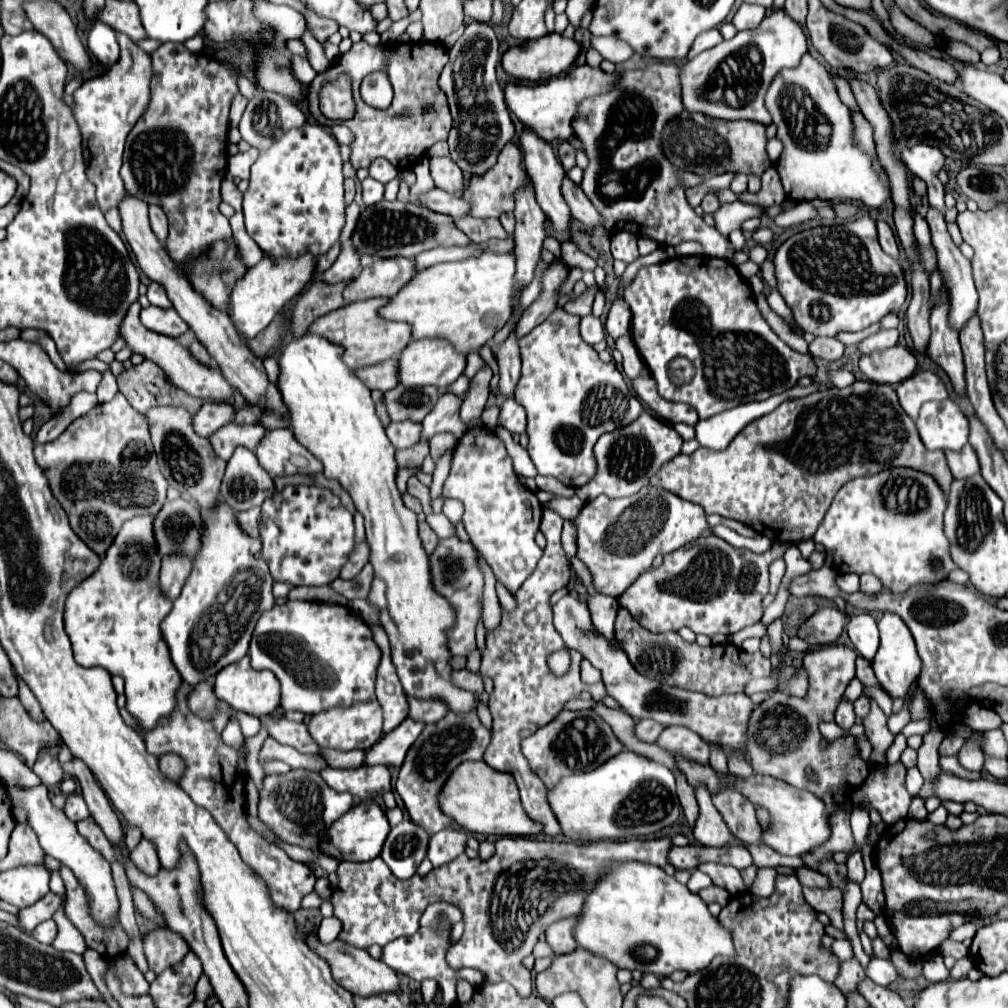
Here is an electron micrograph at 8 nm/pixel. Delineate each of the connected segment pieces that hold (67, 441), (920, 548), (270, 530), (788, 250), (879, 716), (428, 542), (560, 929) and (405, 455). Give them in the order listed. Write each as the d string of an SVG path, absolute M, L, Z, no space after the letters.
M116 393L112 401L96 405L90 413L72 421L56 441L36 445L34 457L48 479L52 495L66 511L72 531L100 557L104 557L124 521L136 515L156 515L166 501L168 481L158 467L150 433L146 429L146 419L130 407L122 393Z
M910 467L884 469L884 471L876 473L876 475L856 477L856 479L852 479L852 481L848 481L848 483L838 491L838 495L834 497L834 501L832 501L832 505L830 505L824 521L822 521L822 525L818 527L818 531L816 531L816 535L814 535L814 541L816 541L816 543L822 543L822 545L826 547L826 551L832 553L832 561L834 561L832 565L834 565L834 569L836 569L838 573L856 573L856 575L872 573L872 575L876 575L876 577L882 581L882 585L884 585L886 591L890 591L890 593L906 593L910 587L914 587L914 585L918 585L918 583L922 583L922 585L940 583L940 581L948 579L950 571L958 569L958 565L956 565L956 563L952 561L952 557L950 557L950 541L948 541L948 537L944 535L944 511L946 511L946 507L948 507L948 495L942 491L942 487L938 485L938 481L936 481L932 475L928 475L928 473L924 473L924 471L910 469Z
M286 485L262 503L260 517L262 549L258 557L268 563L274 581L300 585L328 585L346 565L354 541L354 517L342 505L340 497L326 487Z
M858 217L844 225L816 227L786 239L774 255L778 291L792 309L796 323L812 335L834 337L840 331L862 331L878 323L884 315L896 311L906 301L906 281L896 259L886 255L876 237L876 223L870 217Z
M872 701L870 713L864 719L864 729L866 729L866 737L872 745L872 755L870 755L870 763L878 765L878 767L886 767L886 751L894 741L894 735L888 731L886 727L886 715L882 713L882 709Z
M420 521L418 523L418 527L420 527L420 539L422 539L422 547L424 547L424 551L430 555L432 551L434 551L434 547L436 547L436 543L438 543L438 535L430 529L430 525L426 523L426 521Z
M568 917L568 919L556 921L546 929L546 941L552 947L552 957L572 953L578 947L572 937L572 925L574 925L574 917Z
M412 445L404 451L396 451L396 461L398 461L398 467L404 469L404 467L420 467L424 457L430 453L428 445Z

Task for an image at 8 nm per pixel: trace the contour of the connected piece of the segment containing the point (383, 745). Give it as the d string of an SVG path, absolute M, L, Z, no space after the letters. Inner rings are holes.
M410 717L404 719L394 731L386 733L374 747L370 747L370 751L366 751L366 763L400 767L406 757L406 751L418 739L422 729L424 729L424 723L412 721Z

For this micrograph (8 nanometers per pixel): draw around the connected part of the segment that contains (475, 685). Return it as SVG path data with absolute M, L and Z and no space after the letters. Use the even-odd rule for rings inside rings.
M466 669L452 671L450 679L452 679L452 683L454 683L456 687L460 687L460 689L466 689L466 691L472 691L472 693L482 693L482 691L484 691L484 685L482 685L480 675L468 673Z

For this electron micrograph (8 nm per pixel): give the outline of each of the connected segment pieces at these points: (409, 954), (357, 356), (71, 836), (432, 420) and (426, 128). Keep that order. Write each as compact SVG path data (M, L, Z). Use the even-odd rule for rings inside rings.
M418 929L418 933L414 933L412 937L398 937L396 941L392 941L390 945L382 947L382 961L394 969L396 973L408 975L410 979L436 979L438 987L440 987L440 995L442 995L442 1005L444 1007L452 1007L456 1001L456 981L458 979L466 979L470 981L470 985L478 987L484 983L484 973L478 969L452 969L446 963L446 949L448 949L448 937L450 931L438 935L438 933L430 933L430 929Z
M386 297L348 303L342 309L330 311L330 313L326 313L326 317L320 317L314 325L310 325L310 333L318 333L320 337L326 337L328 341L342 345L344 361L352 369L362 369L362 367L376 365L386 359L398 357L406 349L406 345L412 341L412 327L408 323L386 321L378 311L388 303L390 303L390 299L386 299Z
M44 785L38 787L30 787L30 789L16 789L10 787L8 795L12 799L12 803L20 803L26 809L28 815L28 825L36 831L42 849L58 859L62 865L70 867L74 871L74 875L78 877L78 881L82 883L86 897L90 901L92 907L92 917L102 923L102 925L114 925L114 917L118 913L118 897L116 897L116 887L112 881L112 871L110 871L110 863L96 851L90 847L90 843L78 833L76 825L64 815L64 811L56 809L48 797L48 789Z
M444 393L436 407L422 421L422 437L420 441L430 441L436 433L450 431L456 439L462 439L468 431L466 423L460 419L460 399L456 395Z
M366 41L354 43L344 57L326 71L316 75L316 79L308 87L308 109L312 117L326 125L326 117L318 111L318 91L324 85L326 79L336 77L342 71L348 71L352 75L352 89L356 97L356 115L350 121L342 121L346 127L350 127L356 135L352 143L352 165L356 169L368 167L376 157L388 159L396 169L406 169L414 165L420 155L424 155L434 143L446 141L450 131L450 107L446 93L438 85L438 73L448 63L448 47L442 43L428 43L428 41L410 41L402 45L382 45L372 47ZM372 71L382 71L390 75L390 83L394 87L394 101L388 109L376 109L364 103L360 97L360 83L366 75Z

